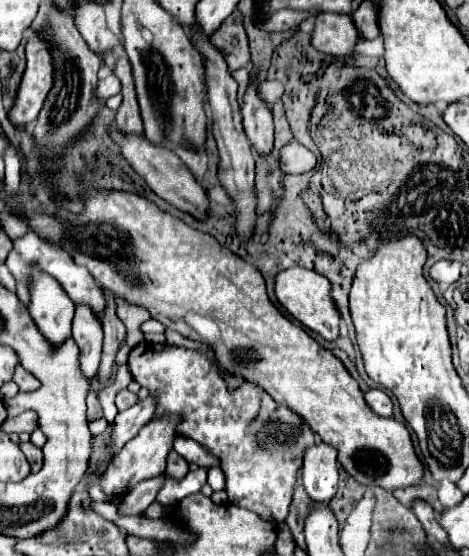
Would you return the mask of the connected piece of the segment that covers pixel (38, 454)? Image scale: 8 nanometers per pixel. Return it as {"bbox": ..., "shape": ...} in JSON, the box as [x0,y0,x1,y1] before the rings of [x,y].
{"bbox":[21,441,43,473],"shape":[[[31,441],[21,443],[21,451],[27,457],[27,461],[31,463],[31,473],[37,473],[43,467],[43,451],[39,447],[35,447]]]}

